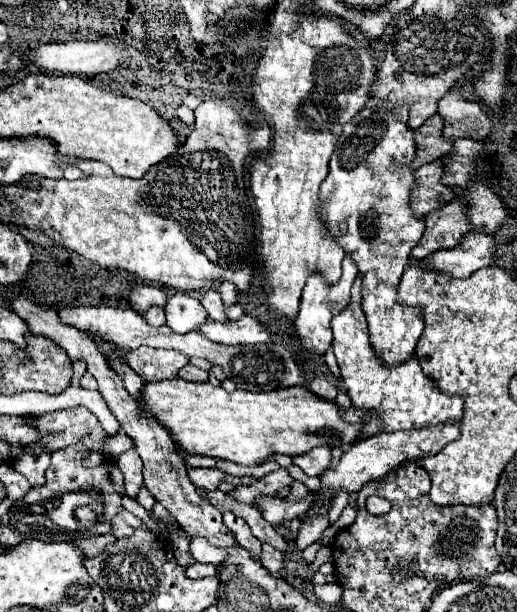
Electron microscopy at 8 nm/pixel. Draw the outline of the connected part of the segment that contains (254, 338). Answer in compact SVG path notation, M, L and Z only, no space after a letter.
M244 315L240 321L228 321L226 325L206 321L198 331L202 331L208 339L224 345L256 345L272 341L272 331L252 315Z

